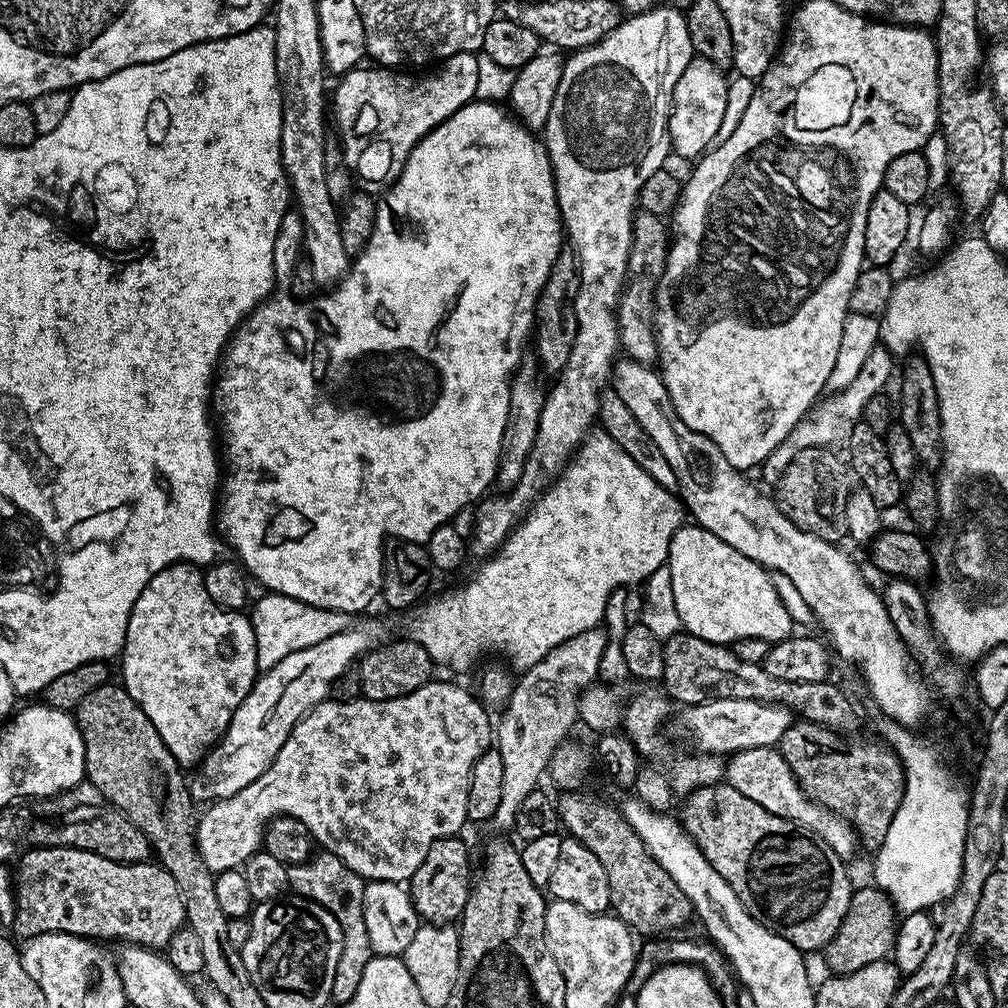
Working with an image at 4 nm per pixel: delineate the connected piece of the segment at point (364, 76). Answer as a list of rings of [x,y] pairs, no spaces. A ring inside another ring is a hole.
[[[459,52],[443,61],[437,72],[428,72],[425,76],[411,76],[408,73],[411,71],[393,70],[388,66],[364,67],[349,68],[339,77],[340,85],[330,96],[330,116],[336,119],[345,165],[352,172],[355,183],[369,194],[380,194],[400,177],[409,154],[425,134],[437,128],[443,120],[449,120],[464,104],[473,103],[478,86],[478,55]]]

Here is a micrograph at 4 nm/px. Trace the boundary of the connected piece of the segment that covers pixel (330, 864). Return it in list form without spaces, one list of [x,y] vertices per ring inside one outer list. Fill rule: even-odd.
[[[320,850],[301,864],[288,865],[289,889],[297,896],[318,902],[318,906],[326,906],[326,910],[338,918],[338,926],[342,926],[342,954],[338,954],[338,970],[334,970],[332,987],[332,1000],[340,1006],[354,998],[358,982],[362,982],[362,970],[366,970],[374,955],[370,946],[370,934],[366,934],[366,918],[362,906],[365,883],[363,876],[350,870],[350,866],[346,866],[346,862],[342,862],[342,858],[333,852]]]

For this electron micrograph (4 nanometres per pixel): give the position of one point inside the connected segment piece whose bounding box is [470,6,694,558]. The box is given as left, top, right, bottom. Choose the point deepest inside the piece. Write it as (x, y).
(607, 131)

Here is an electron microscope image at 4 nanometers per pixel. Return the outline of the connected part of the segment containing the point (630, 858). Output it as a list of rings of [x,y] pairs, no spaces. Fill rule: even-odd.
[[[568,790],[564,797],[558,800],[559,823],[565,828],[568,827],[567,835],[571,839],[582,842],[598,862],[602,862],[602,870],[606,870],[606,882],[610,886],[610,908],[623,924],[627,924],[633,933],[641,934],[644,938],[659,937],[661,934],[671,933],[671,928],[680,928],[688,919],[693,919],[694,913],[692,903],[678,890],[678,882],[658,866],[658,862],[646,850],[642,838],[634,834],[630,822],[624,820],[623,811],[612,804],[607,804],[604,800],[599,800],[596,796],[591,796],[588,792],[578,792],[579,790]]]

